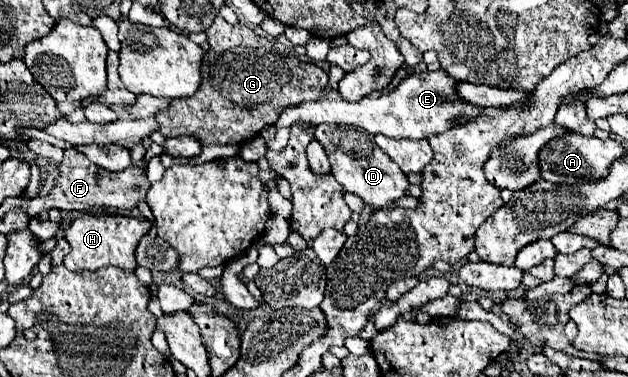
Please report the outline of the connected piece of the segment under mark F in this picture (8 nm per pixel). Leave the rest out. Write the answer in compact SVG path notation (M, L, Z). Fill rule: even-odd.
M66 149L64 151L64 159L60 163L60 177L56 181L56 187L52 189L50 195L46 197L36 197L36 199L28 199L24 209L30 217L36 217L42 211L50 211L52 207L62 209L62 211L84 211L84 213L92 213L94 209L108 209L114 207L118 211L130 211L134 207L138 207L140 201L146 199L146 191L150 189L150 181L146 177L146 169L140 167L128 167L124 171L106 171L102 167L94 167L94 163L90 163L90 159L86 159L86 155L82 155L76 149Z

